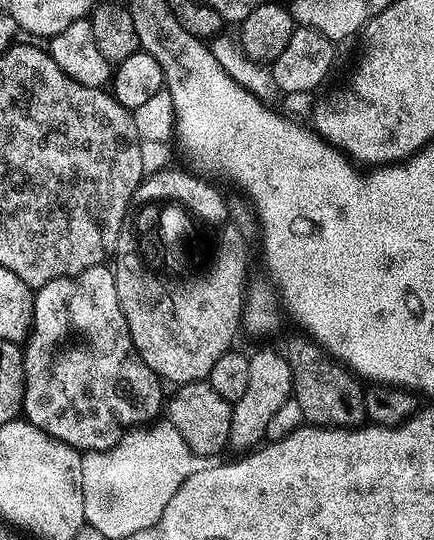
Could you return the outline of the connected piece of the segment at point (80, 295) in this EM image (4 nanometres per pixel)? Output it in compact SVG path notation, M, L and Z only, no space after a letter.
M109 264L88 267L88 271L75 277L52 279L52 283L44 283L36 290L30 336L22 349L20 413L27 423L79 451L103 453L114 448L128 431L159 420L158 412L164 409L162 388L162 378L140 359L132 343L124 311L120 311L120 299L116 299L114 270Z

